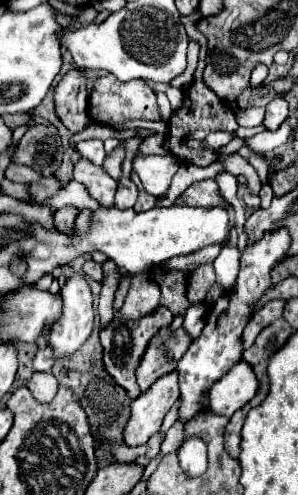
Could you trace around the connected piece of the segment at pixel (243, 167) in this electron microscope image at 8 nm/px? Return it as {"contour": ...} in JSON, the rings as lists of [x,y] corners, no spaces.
{"contour":[[[234,153],[226,157],[220,157],[218,159],[222,163],[227,172],[232,175],[243,175],[246,177],[246,185],[253,191],[253,193],[259,193],[262,183],[255,169],[250,165],[239,153]]]}

